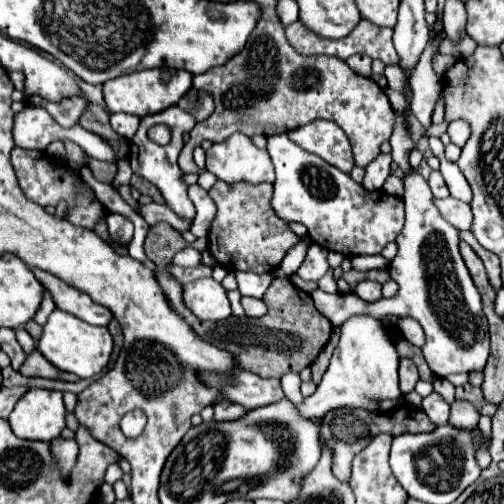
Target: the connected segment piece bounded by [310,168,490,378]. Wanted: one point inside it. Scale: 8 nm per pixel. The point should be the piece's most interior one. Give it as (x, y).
(435, 286)

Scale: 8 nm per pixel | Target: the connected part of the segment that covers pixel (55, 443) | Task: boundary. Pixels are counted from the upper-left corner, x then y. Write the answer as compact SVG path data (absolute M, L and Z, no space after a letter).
M56 438L56 440L52 440L52 454L54 454L62 474L68 474L72 470L72 466L76 464L78 444L74 438Z

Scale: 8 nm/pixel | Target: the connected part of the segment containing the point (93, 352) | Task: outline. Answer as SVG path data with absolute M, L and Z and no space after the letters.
M56 308L50 314L50 318L48 318L48 322L44 326L36 348L56 368L60 368L64 372L72 372L72 374L76 374L80 378L92 378L92 376L100 374L108 366L110 352L112 352L112 336L110 336L108 328L86 324L84 320Z

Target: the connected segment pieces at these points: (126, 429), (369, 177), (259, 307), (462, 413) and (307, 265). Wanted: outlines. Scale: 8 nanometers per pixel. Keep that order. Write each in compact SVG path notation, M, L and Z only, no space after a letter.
M133 410L126 414L121 422L120 428L124 435L128 438L135 438L139 436L147 422L147 418L142 410Z
M380 152L368 166L366 166L366 176L362 186L366 190L380 190L384 180L390 176L390 162L392 162L392 154L384 154Z
M242 296L242 306L244 306L248 316L264 316L264 312L266 312L266 304L262 300L258 300L258 298Z
M456 400L452 404L452 412L450 412L450 424L458 430L474 430L478 426L478 418L480 414L476 412L476 408L468 402L460 402Z
M312 244L308 248L306 260L298 268L298 276L302 280L314 280L314 282L318 282L328 272L328 268L330 268L326 256L328 256L328 252L324 248L320 248L318 244Z

